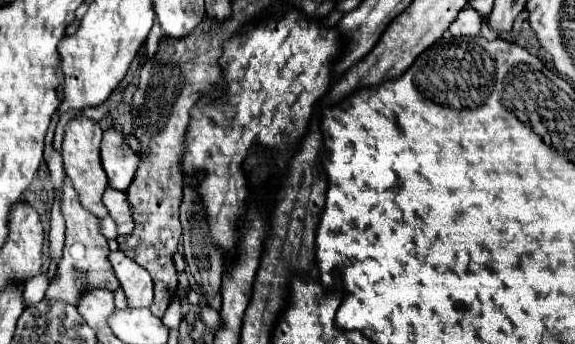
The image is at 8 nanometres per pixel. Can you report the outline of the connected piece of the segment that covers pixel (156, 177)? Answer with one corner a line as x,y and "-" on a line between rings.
206,25
196,27
196,31
192,31
192,35
184,37
184,39
162,39
160,43
160,51
154,59
148,59
142,69
140,69
140,85
134,93
134,131
136,137
142,143
142,163
138,167
138,173
128,189
128,199
132,203
132,211
134,211
134,221
136,227
130,235
122,235
118,237
118,245
120,251
134,259
138,265
142,265
154,281
154,303
150,307
150,311
156,317
162,317
170,297
176,293
178,287
178,273
174,269
174,253
178,247
178,241
182,237
182,225
178,221
178,207
182,201
182,155
184,155
184,145
186,145
186,135
188,135
188,125
190,125
190,111
192,107
208,97
212,99
210,87
216,81
222,81
222,67
220,67
220,55
222,55
222,43
226,41
228,33
224,31
208,31

